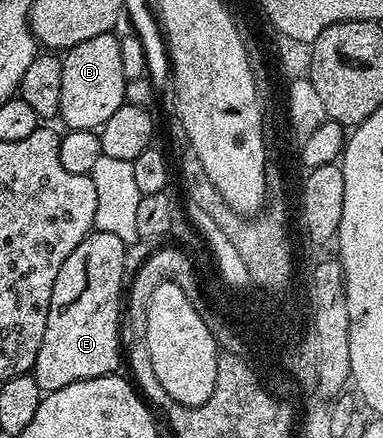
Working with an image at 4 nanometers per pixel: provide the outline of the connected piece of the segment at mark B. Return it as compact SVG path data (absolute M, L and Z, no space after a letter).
M115 33L94 36L94 40L86 40L72 47L62 58L62 104L58 115L59 121L64 121L68 130L99 131L100 127L106 124L106 120L110 120L110 116L114 116L114 112L118 112L118 108L125 105L125 81L120 39Z

